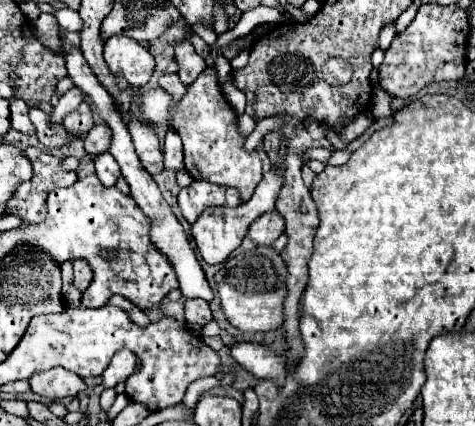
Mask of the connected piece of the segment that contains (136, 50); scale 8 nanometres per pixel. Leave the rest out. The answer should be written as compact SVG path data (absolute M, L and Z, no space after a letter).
M111 36L105 42L105 62L113 74L123 76L133 86L145 86L155 68L149 48L127 36Z

